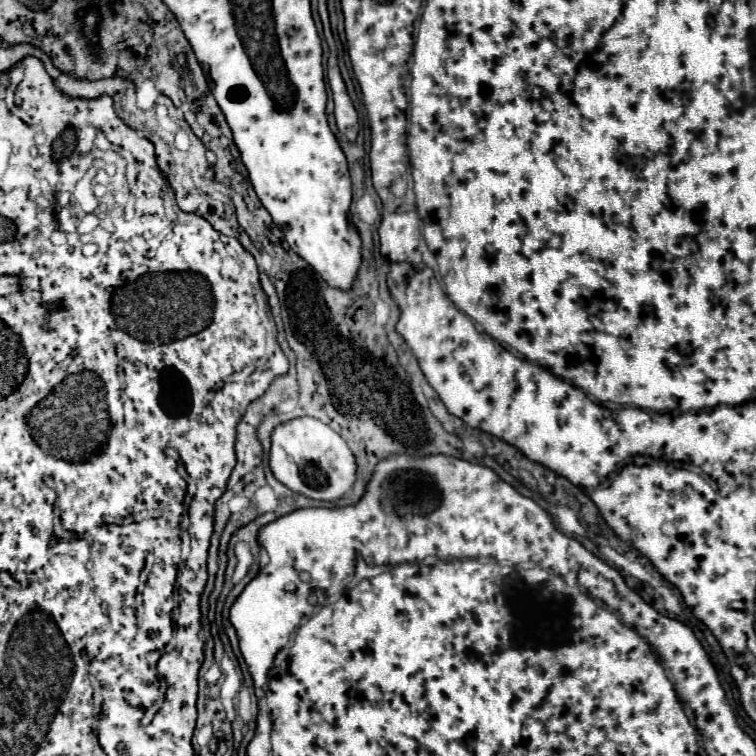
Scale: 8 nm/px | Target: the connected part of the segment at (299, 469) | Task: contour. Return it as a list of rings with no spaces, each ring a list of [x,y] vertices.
[[[297,417],[273,429],[269,467],[275,479],[291,491],[319,501],[335,501],[343,497],[355,483],[357,469],[347,443],[329,425],[315,417]]]

